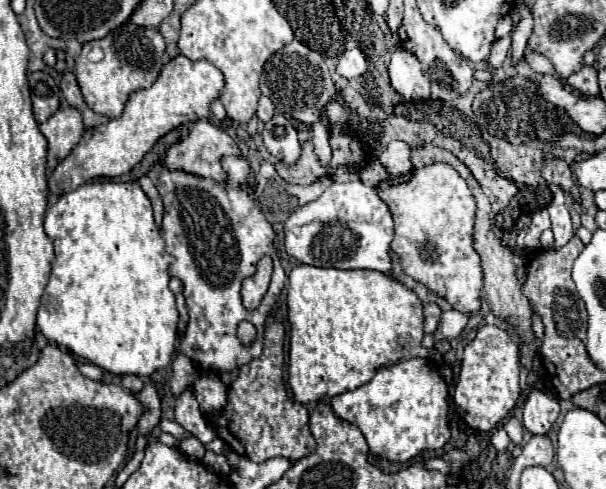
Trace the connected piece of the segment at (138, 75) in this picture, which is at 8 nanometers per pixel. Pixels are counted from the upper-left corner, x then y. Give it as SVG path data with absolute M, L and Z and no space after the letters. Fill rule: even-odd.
M126 23L126 25L118 27L104 39L86 43L82 47L82 53L76 57L76 67L74 67L78 85L86 99L86 105L92 111L106 115L110 119L120 117L126 97L132 91L150 87L156 81L156 77L160 75L160 69L162 69L162 55L164 55L164 37L154 29L138 27L134 23ZM94 47L100 47L104 53L104 57L100 61L92 61L88 57L88 53Z

